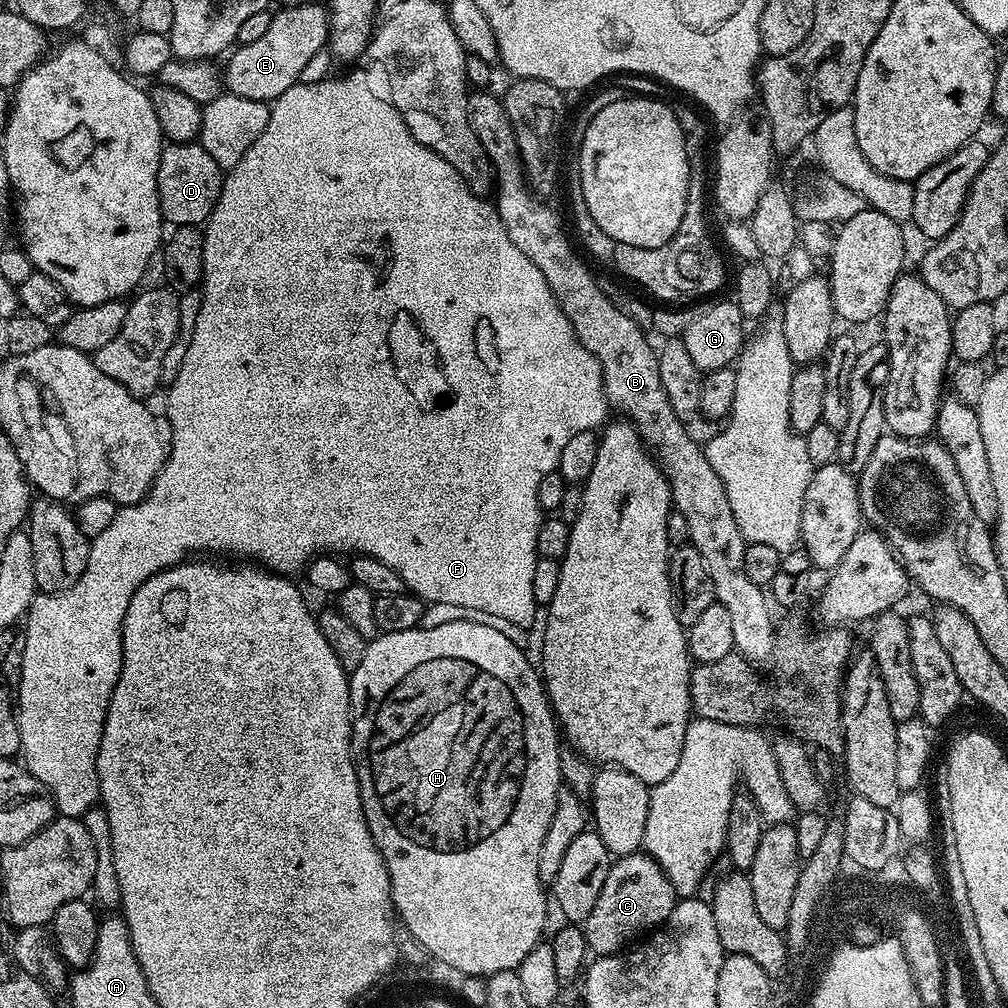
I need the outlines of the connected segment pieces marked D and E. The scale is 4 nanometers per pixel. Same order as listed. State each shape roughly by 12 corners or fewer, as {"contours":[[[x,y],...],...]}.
{"contours":[[[200,142],[169,143],[158,162],[160,214],[203,225],[225,169]],[[320,4],[280,8],[222,68],[224,88],[271,102],[328,44]]]}

